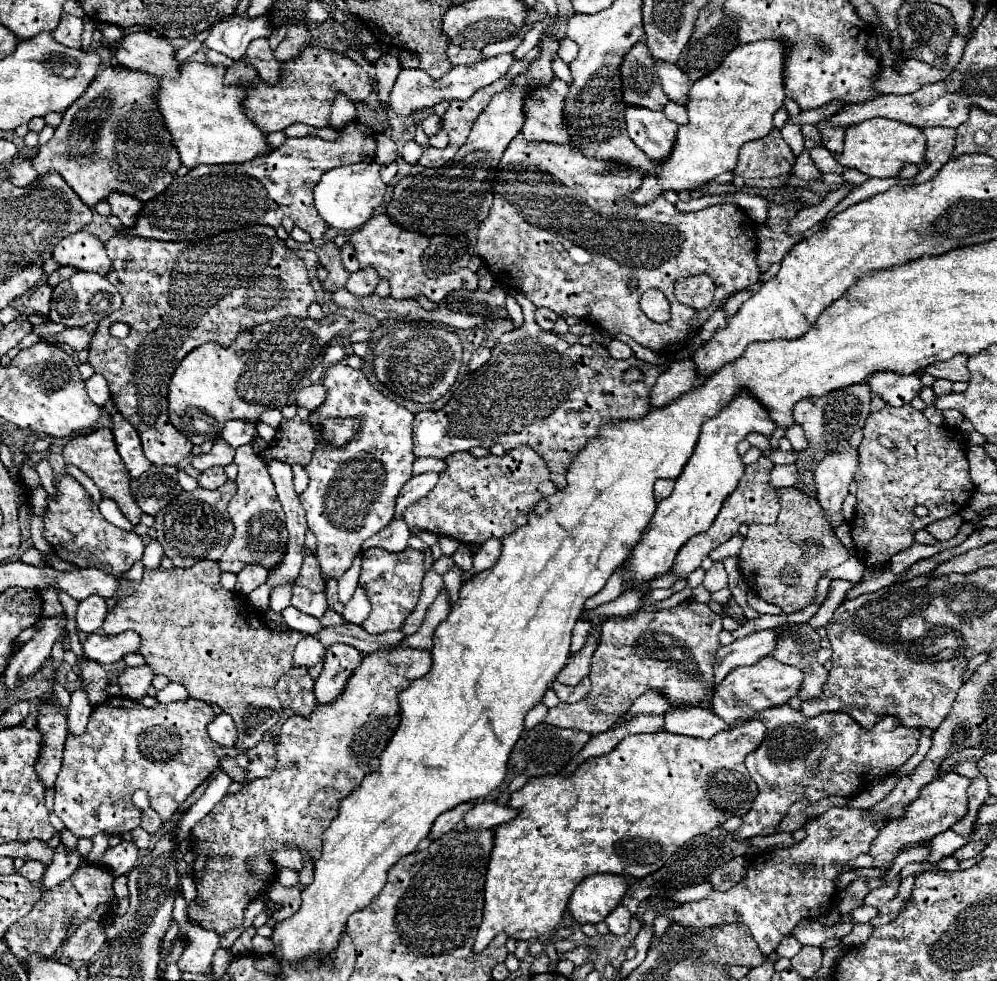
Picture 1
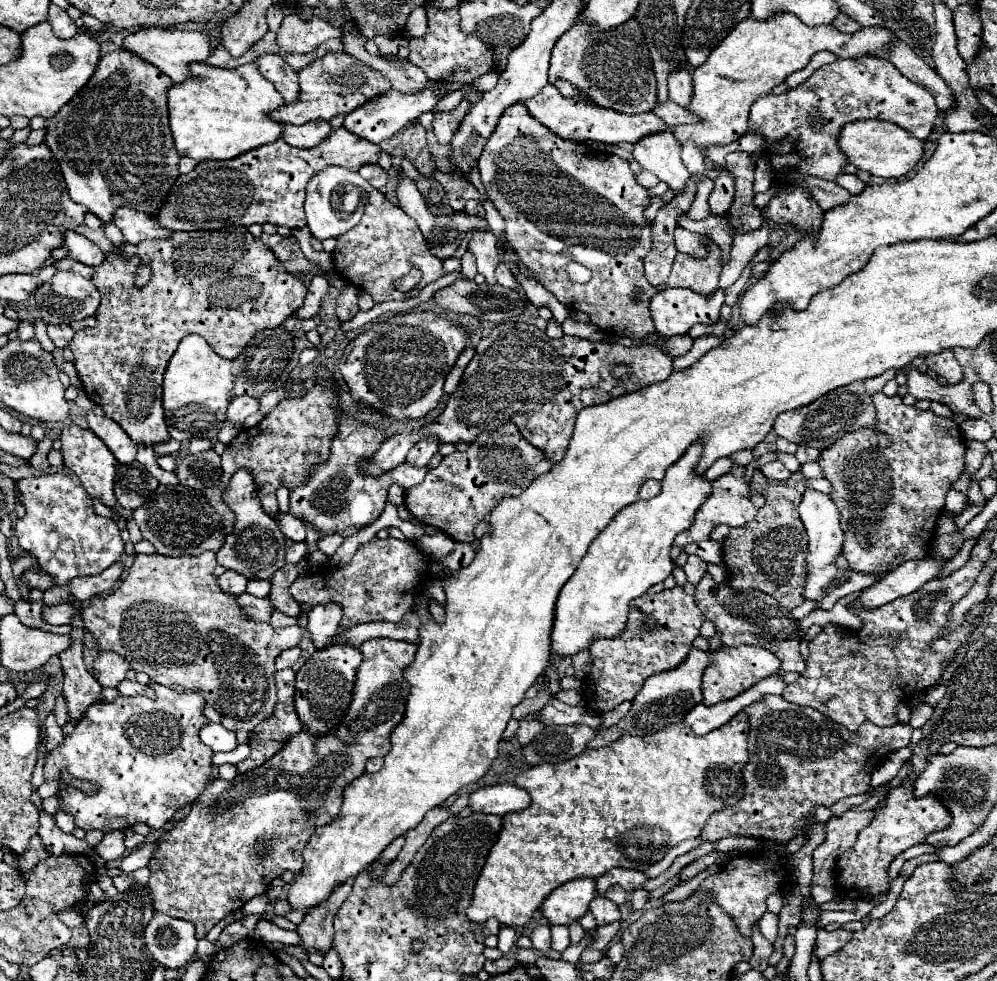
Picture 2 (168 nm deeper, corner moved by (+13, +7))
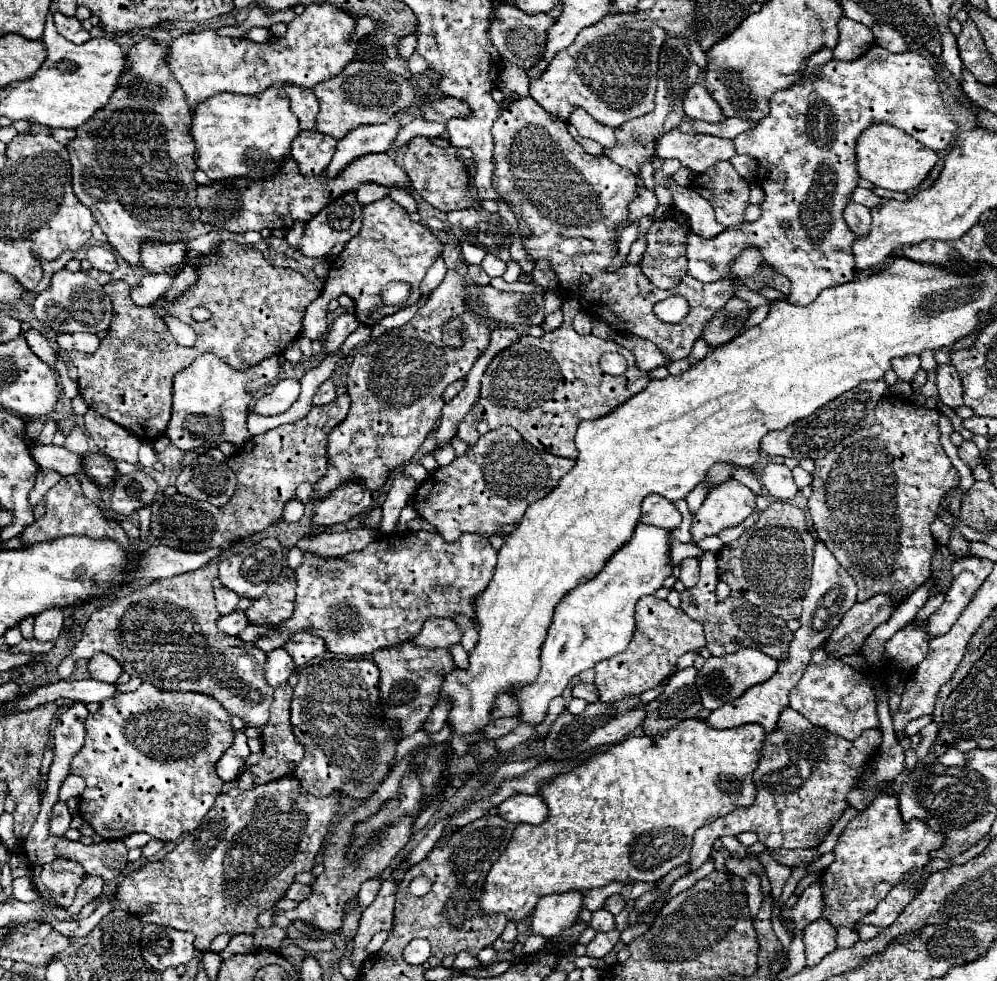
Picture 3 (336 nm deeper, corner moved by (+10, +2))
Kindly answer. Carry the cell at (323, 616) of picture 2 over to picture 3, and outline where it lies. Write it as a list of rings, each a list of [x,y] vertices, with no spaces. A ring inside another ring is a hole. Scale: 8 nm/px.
[[[303,630],[303,632],[297,632],[291,638],[291,642],[285,644],[285,650],[293,656],[297,666],[303,666],[315,656],[321,656],[327,650],[327,644],[323,644],[323,640],[315,636],[311,630]]]

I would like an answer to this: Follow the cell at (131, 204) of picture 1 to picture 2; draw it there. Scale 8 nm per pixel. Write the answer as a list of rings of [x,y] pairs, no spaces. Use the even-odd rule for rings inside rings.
[[[132,209],[116,211],[114,225],[124,233],[130,245],[138,245],[146,239],[164,239],[172,235],[172,231],[168,231],[166,227],[160,227],[160,223],[154,217],[148,217]]]

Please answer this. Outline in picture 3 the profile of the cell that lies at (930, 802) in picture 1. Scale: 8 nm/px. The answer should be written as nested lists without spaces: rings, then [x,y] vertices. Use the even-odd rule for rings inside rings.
[[[881,794],[865,812],[847,824],[839,842],[835,844],[835,860],[823,872],[821,884],[825,894],[823,918],[827,918],[831,926],[853,928],[855,922],[877,908],[887,892],[903,880],[907,870],[923,868],[931,860],[929,852],[937,850],[943,842],[945,836],[931,832],[931,828],[927,828],[927,824],[921,820],[903,820],[897,794]]]

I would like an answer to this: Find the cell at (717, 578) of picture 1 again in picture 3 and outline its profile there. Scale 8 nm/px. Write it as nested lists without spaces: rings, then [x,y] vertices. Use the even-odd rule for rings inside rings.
[[[687,558],[681,562],[681,574],[679,580],[685,584],[685,588],[693,588],[699,580],[699,560],[697,558]]]

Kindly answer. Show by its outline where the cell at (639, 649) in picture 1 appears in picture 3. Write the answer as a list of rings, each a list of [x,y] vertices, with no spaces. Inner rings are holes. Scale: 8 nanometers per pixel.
[[[655,596],[639,598],[635,614],[635,634],[627,650],[595,664],[593,668],[599,700],[611,704],[625,700],[627,696],[639,696],[641,692],[659,686],[673,672],[679,656],[703,646],[705,634],[703,626],[697,620],[691,620],[681,608],[673,608],[667,600],[659,600]]]

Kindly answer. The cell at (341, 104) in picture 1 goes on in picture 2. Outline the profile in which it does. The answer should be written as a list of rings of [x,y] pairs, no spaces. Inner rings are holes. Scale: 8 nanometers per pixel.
[[[304,123],[300,127],[296,125],[284,125],[284,141],[298,149],[310,149],[320,145],[328,135],[332,133],[330,123]]]

